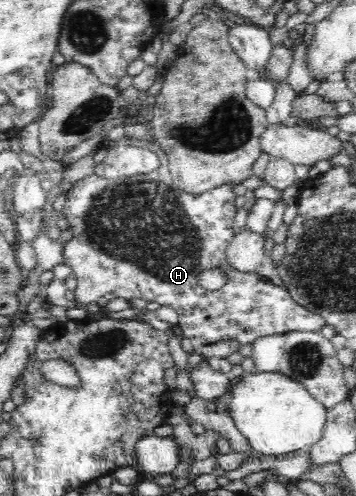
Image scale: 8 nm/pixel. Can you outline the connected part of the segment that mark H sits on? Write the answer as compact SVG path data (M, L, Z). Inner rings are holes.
M166 158L162 160L160 167L150 174L138 174L126 178L106 179L101 178L101 176L94 173L92 176L80 178L80 180L74 182L74 186L67 191L67 200L63 213L68 221L68 226L70 226L69 231L72 232L72 238L63 244L62 256L63 263L72 268L72 272L74 272L73 276L78 281L78 286L76 286L75 291L75 300L79 303L84 303L85 305L95 303L102 308L105 307L108 302L117 298L124 299L126 302L129 302L132 299L144 299L145 301L148 301L148 303L156 302L160 307L167 306L173 308L179 314L177 324L182 327L183 336L190 340L193 351L203 358L228 358L230 354L239 352L238 350L240 350L242 346L252 344L253 342L256 342L258 338L266 336L276 336L290 332L320 332L320 330L326 326L326 321L324 321L319 314L298 304L284 285L278 286L274 283L262 281L257 275L252 273L238 272L237 270L234 270L232 265L228 262L225 251L228 246L232 244L235 236L232 227L235 215L237 214L235 206L236 198L232 185L228 184L222 184L222 186L210 190L210 193L205 193L196 197L194 197L194 194L187 194L182 190L176 189L173 184L173 179L171 178L171 173L169 172L169 160L166 160ZM214 268L219 268L222 271L222 274L226 276L226 284L224 284L220 290L208 291L200 284L200 274L202 274L204 270L214 270Z

